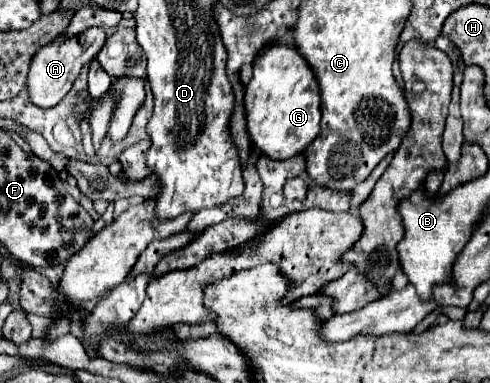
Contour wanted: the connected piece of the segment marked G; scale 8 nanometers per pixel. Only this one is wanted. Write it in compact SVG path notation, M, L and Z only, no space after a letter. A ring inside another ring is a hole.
M272 43L254 61L252 81L246 85L248 133L254 145L268 157L292 157L302 153L320 131L320 89L312 67L296 47Z

